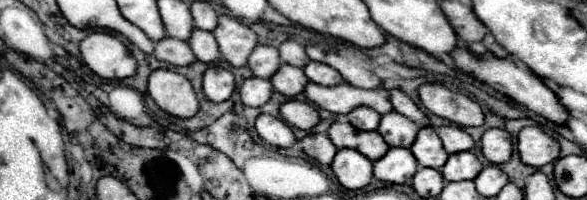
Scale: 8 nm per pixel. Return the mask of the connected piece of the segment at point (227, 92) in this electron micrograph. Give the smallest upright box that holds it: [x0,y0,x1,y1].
[203,67,235,103]

